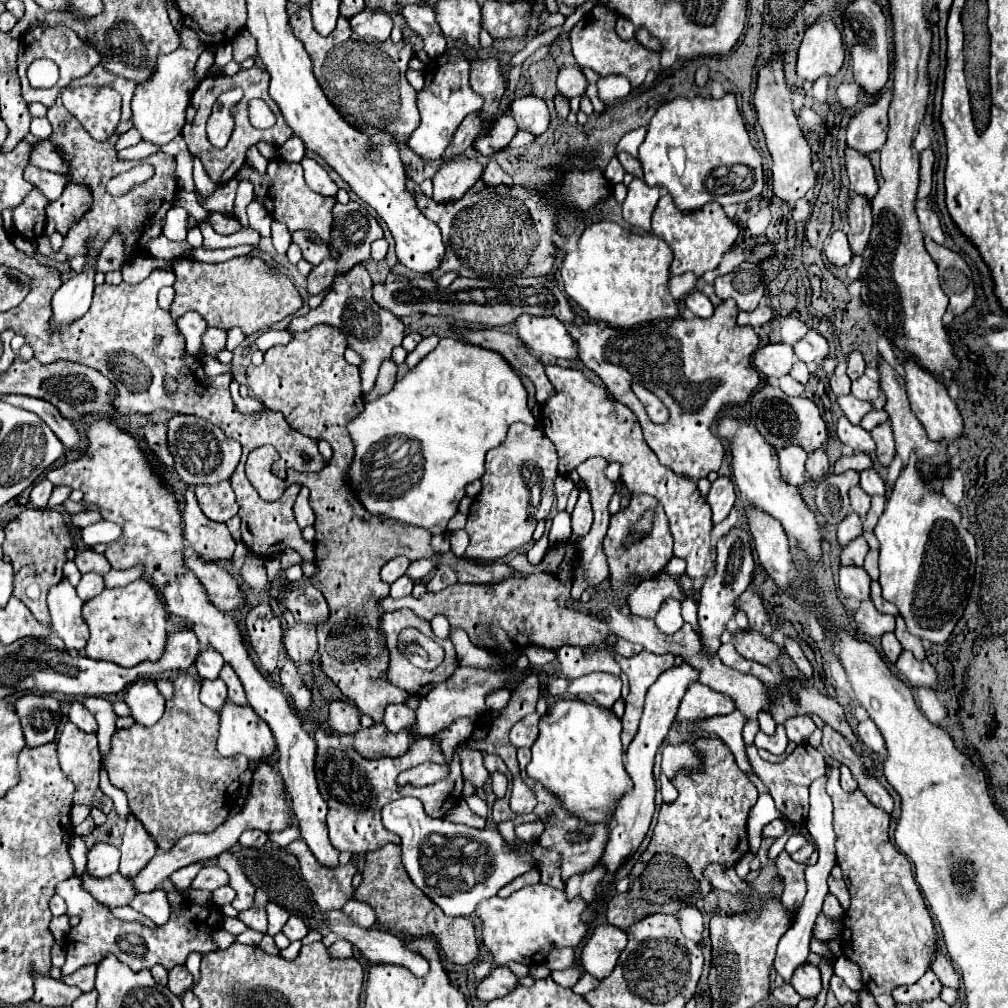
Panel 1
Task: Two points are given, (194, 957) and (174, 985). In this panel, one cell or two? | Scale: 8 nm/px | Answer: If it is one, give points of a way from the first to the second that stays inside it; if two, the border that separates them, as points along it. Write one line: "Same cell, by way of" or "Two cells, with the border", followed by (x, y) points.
Two cells, with the border (185, 964), (188, 971), (193, 975), (194, 978), (193, 985), (191, 986), (191, 989), (188, 989), (188, 991)

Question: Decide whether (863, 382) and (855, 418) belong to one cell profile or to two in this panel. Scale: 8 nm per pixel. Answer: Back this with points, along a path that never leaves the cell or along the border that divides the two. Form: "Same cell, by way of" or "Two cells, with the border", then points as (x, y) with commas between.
Two cells, with the border (851, 394), (853, 394), (857, 399), (868, 401), (869, 403), (871, 403), (871, 405), (873, 405), (874, 407), (874, 410)

